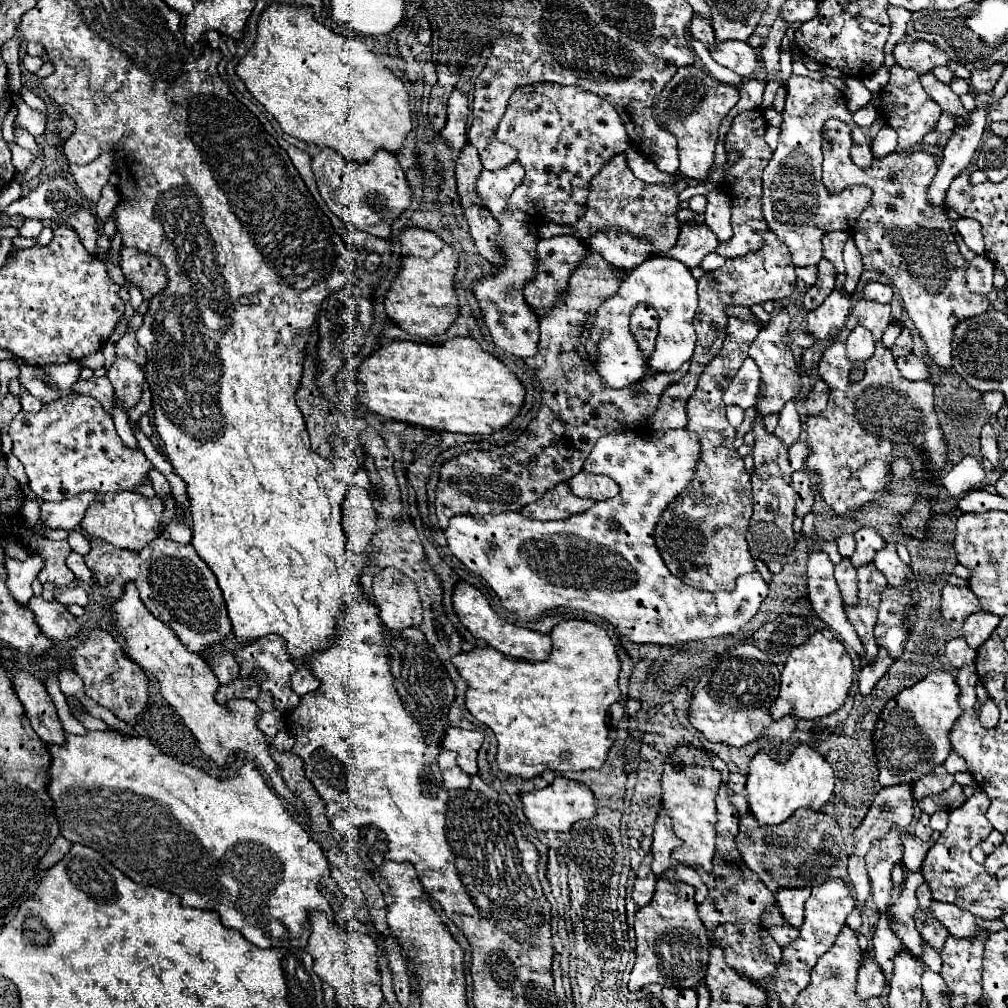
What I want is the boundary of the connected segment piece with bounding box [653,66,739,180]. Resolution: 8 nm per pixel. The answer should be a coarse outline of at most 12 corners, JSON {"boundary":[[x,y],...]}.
{"boundary":[[679,68],[653,100],[679,172],[705,180],[735,86]]}

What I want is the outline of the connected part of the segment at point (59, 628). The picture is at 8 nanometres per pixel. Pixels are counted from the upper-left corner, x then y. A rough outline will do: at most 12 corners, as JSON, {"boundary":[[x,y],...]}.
{"boundary":[[33,596],[27,608],[47,638],[79,632],[75,616],[57,600]]}

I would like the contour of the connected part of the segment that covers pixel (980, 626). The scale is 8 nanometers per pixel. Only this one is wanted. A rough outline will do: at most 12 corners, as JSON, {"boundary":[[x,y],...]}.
{"boundary":[[983,612],[971,614],[963,638],[977,650],[999,626],[1001,618]]}

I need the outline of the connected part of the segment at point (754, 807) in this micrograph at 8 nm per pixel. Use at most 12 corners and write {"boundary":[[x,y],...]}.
{"boundary":[[797,744],[785,760],[759,750],[747,774],[761,826],[833,794],[831,764]]}

